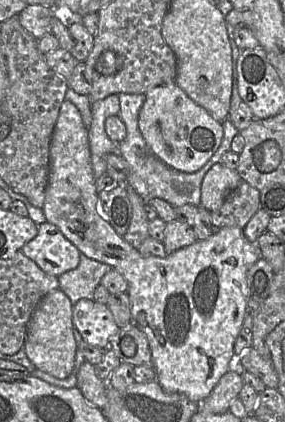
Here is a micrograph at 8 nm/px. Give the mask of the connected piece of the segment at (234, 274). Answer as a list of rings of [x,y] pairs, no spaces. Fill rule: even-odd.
[[[65,99],[50,140],[49,176],[42,207],[46,221],[56,225],[87,257],[110,265],[124,276],[128,282],[132,322],[147,337],[156,380],[167,393],[178,393],[200,404],[236,360],[234,343],[242,328],[248,303],[247,272],[261,257],[259,248],[245,238],[243,229],[225,227],[205,240],[197,240],[164,257],[142,255],[118,235],[106,220],[101,210],[95,180],[88,129],[77,107]]]

